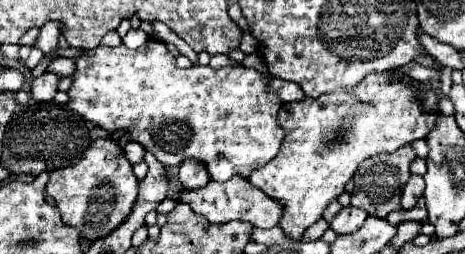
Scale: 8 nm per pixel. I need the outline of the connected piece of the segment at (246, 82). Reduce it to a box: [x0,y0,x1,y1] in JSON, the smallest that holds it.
[68,38,284,182]

